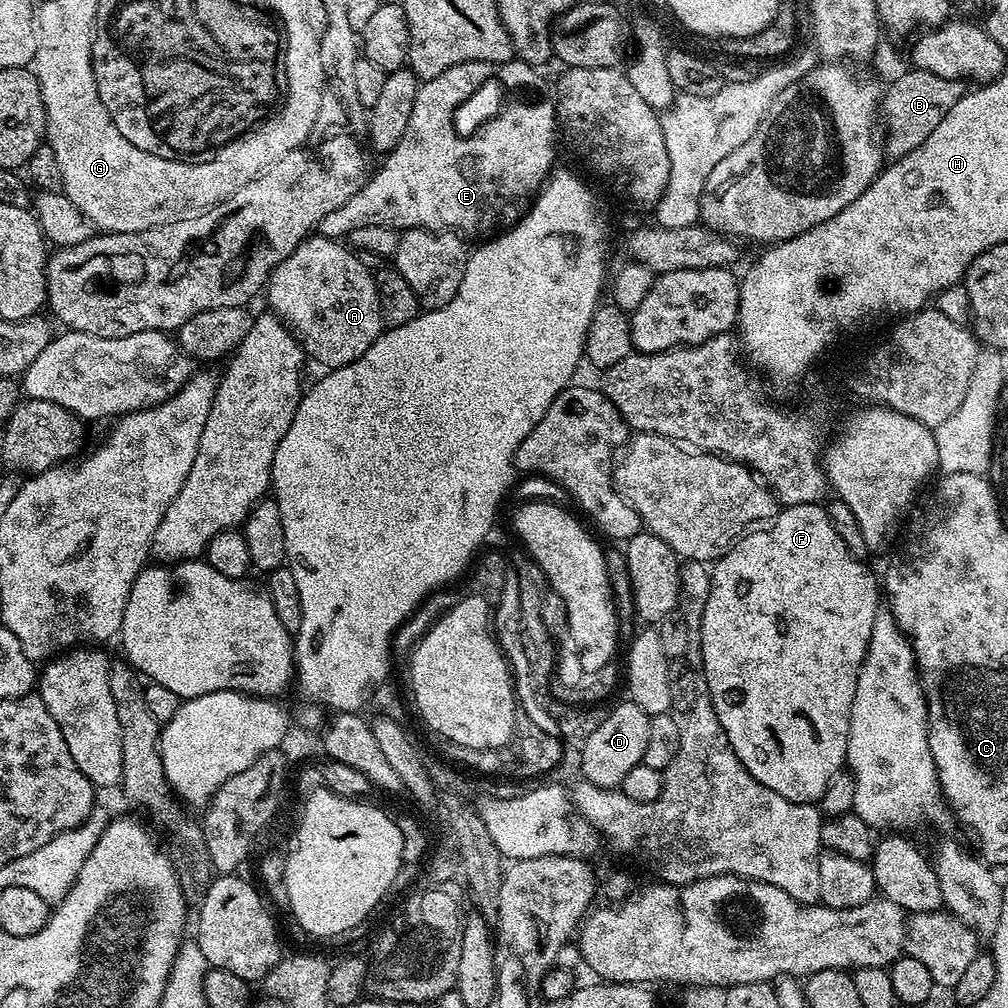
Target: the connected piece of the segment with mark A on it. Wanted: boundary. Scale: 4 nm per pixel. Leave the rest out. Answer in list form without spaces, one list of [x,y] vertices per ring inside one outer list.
[[[319,234],[309,235],[281,264],[277,264],[270,277],[270,292],[271,288],[270,311],[291,330],[305,353],[325,364],[325,369],[341,368],[362,358],[381,334],[380,303],[373,269],[364,265],[359,255],[340,240]]]

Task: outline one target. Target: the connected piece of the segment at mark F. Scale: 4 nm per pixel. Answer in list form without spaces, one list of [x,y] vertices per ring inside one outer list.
[[[814,503],[781,507],[771,523],[759,530],[749,531],[748,535],[742,537],[710,568],[710,598],[706,598],[706,610],[702,614],[702,662],[705,677],[718,676],[718,680],[707,681],[706,684],[710,690],[714,714],[718,714],[718,722],[722,722],[722,730],[726,730],[726,738],[734,754],[738,754],[752,777],[762,782],[762,786],[782,794],[782,798],[793,800],[795,804],[818,802],[830,778],[834,778],[845,767],[848,759],[848,727],[854,690],[860,667],[866,658],[866,638],[870,634],[876,613],[882,608],[881,585],[877,577],[876,580],[872,577],[871,570],[864,563],[863,559],[852,556],[850,550],[846,550],[846,542],[838,538],[838,530],[834,530],[830,522],[827,507]]]

